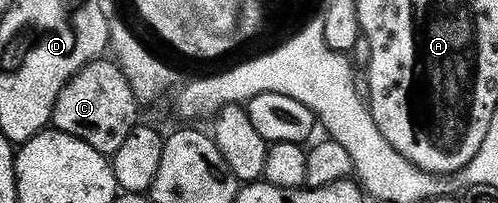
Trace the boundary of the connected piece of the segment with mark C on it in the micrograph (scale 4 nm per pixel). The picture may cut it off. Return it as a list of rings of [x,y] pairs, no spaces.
[[[99,57],[91,63],[85,63],[73,77],[60,89],[60,97],[56,97],[53,126],[72,137],[80,137],[84,145],[92,145],[107,157],[113,157],[116,149],[132,133],[139,122],[138,109],[140,102],[129,87],[124,73],[114,61]]]

